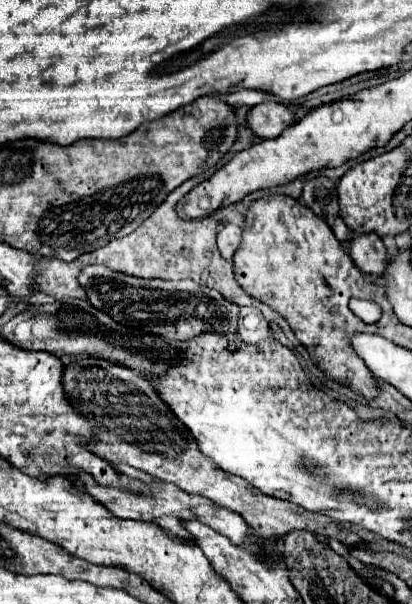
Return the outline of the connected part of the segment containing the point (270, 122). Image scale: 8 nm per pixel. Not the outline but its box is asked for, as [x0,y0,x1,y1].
[245,102,295,138]

